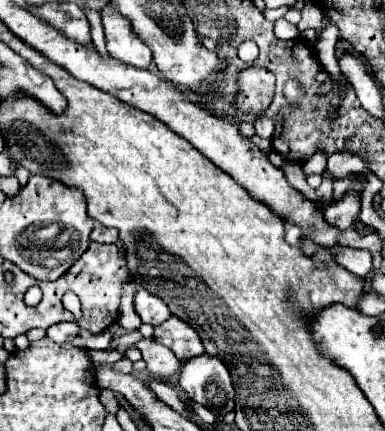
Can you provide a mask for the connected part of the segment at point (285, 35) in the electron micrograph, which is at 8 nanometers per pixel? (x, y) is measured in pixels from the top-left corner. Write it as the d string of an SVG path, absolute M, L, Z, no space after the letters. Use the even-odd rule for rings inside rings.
M281 22L275 24L274 33L276 34L276 37L281 40L293 40L299 38L300 34L295 25L290 25L289 23L289 28L282 28Z

